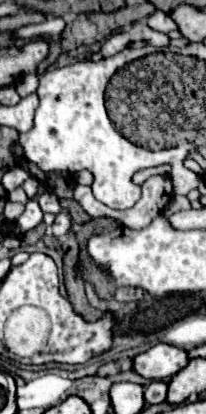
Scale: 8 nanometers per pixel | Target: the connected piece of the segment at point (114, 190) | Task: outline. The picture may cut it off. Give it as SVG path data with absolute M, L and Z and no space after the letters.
M146 46L146 48L140 48L140 50L134 50L134 48L126 48L122 52L118 52L116 56L110 56L110 58L104 58L100 62L88 62L88 60L80 60L76 64L70 64L70 66L64 66L64 68L56 68L56 70L46 70L42 76L40 76L40 86L38 86L38 76L36 74L26 74L24 78L18 80L16 84L16 92L21 98L36 92L38 98L40 98L40 106L36 110L36 116L34 116L34 128L26 134L20 134L20 146L24 150L24 158L28 162L32 162L34 166L38 166L42 172L52 172L52 170L58 170L58 172L80 172L80 170L88 170L92 172L94 176L94 182L92 182L92 192L94 196L104 202L106 206L110 208L132 208L138 198L140 198L140 186L136 186L132 182L132 176L142 170L142 168L150 168L150 166L160 166L160 164L170 164L172 166L172 172L178 174L180 178L180 172L182 172L182 160L186 158L186 152L190 148L164 148L164 150L146 150L144 146L134 146L130 140L122 138L122 134L114 128L114 124L110 122L108 114L106 114L106 104L104 104L104 90L106 90L106 84L110 82L110 78L116 74L116 70L120 70L124 64L132 62L132 60L138 60L146 54L152 54L156 52L154 46Z

